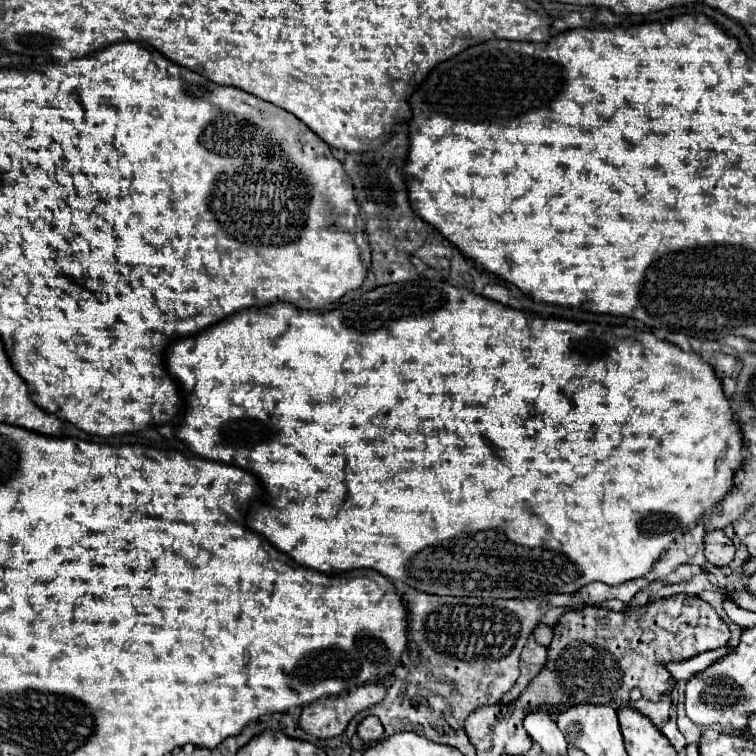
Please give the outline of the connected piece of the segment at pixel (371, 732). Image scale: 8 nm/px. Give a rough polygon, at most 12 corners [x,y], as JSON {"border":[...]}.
{"border":[[366,716],[356,734],[364,744],[382,736],[382,724],[376,716]]}

